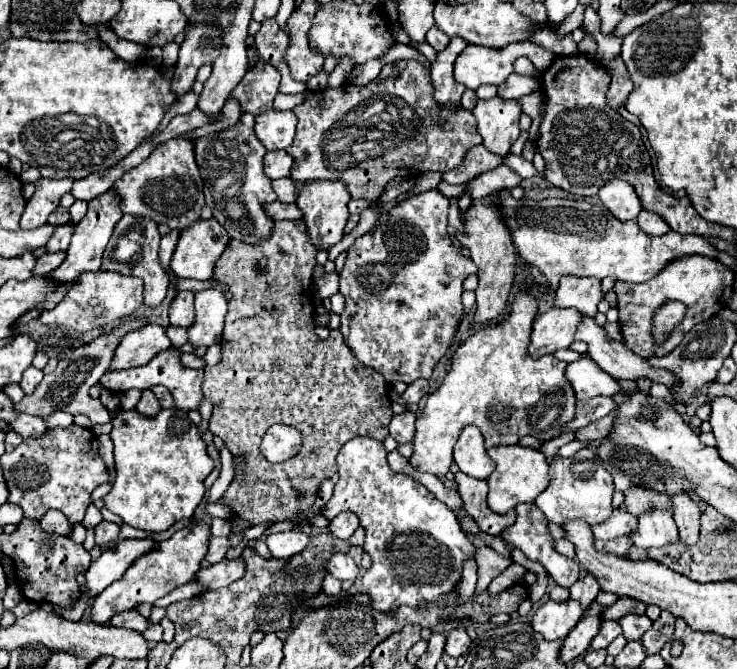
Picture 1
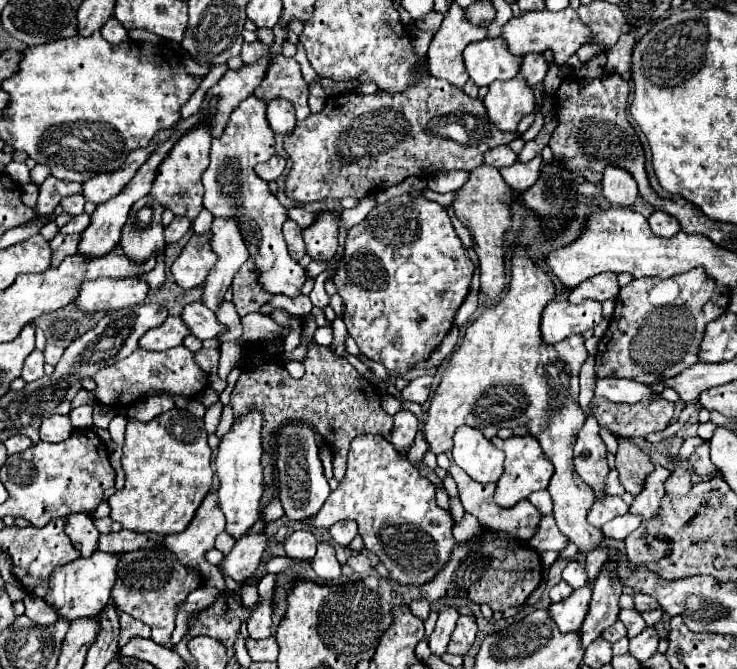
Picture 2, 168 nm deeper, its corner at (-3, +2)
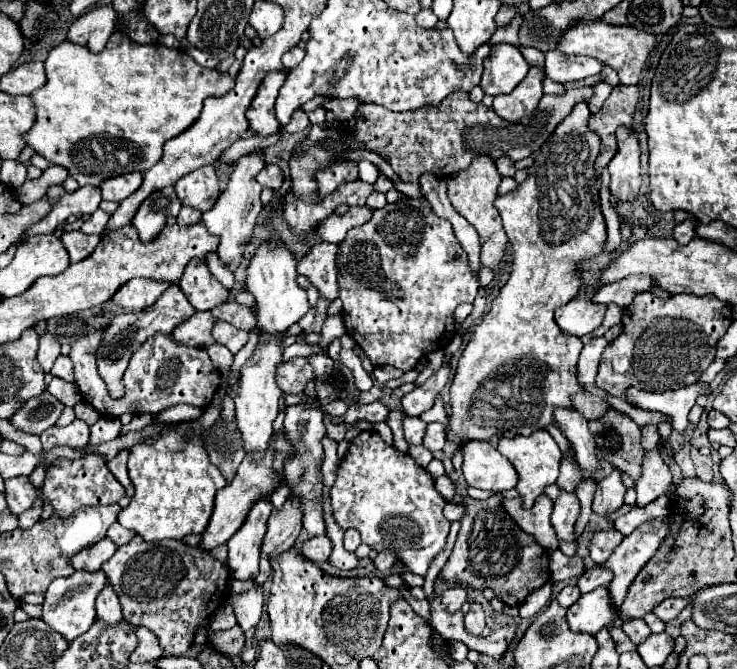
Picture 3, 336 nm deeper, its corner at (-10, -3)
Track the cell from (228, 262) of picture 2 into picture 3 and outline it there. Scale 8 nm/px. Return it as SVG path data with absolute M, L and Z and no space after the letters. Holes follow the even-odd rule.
M258 152L244 154L236 162L234 174L230 174L228 186L220 194L216 206L212 210L208 210L208 212L202 214L202 220L204 220L206 228L212 234L220 236L218 256L228 266L228 270L232 270L232 272L240 266L242 256L244 256L244 250L246 250L246 242L244 240L250 240L252 238L254 228L256 228L256 222L258 222L258 214L262 212L262 202L260 202L260 190L262 190L262 186L256 182L256 174L264 166L266 166L266 162L264 162L264 156L262 154L258 154Z

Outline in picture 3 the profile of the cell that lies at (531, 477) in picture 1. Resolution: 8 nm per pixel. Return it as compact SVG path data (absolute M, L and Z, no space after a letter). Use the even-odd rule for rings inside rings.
M536 430L530 436L514 436L514 438L500 438L498 442L498 450L500 454L504 454L516 468L520 480L516 490L520 492L526 508L534 506L534 500L544 492L546 486L554 484L558 480L560 474L560 460L562 460L562 452L558 448L558 444L554 442L554 438L546 432L546 430Z

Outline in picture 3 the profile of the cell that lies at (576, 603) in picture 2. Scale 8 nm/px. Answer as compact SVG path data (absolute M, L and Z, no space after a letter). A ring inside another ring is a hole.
M606 586L582 594L578 602L568 608L568 624L574 632L596 634L598 630L610 626L616 616L618 612Z

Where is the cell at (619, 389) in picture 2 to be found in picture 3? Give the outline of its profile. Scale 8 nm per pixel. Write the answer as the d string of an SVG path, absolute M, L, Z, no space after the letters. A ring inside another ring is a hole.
M696 382L696 384L690 384L686 388L666 390L662 394L628 388L626 394L628 394L628 400L634 406L642 408L642 410L656 410L656 412L672 416L672 430L682 434L688 428L688 412L690 412L690 408L696 404L698 396L710 394L710 386L702 384L702 382Z

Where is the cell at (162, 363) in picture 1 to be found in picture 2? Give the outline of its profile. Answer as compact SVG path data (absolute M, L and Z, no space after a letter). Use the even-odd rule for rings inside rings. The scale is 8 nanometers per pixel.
M179 345L179 347L171 347L167 351L161 351L161 353L135 349L127 359L117 361L117 365L101 369L93 377L93 381L97 383L97 389L95 389L97 399L103 405L109 405L115 409L115 407L127 407L137 397L141 397L141 393L147 393L151 389L159 389L159 391L165 391L171 395L183 395L183 397L191 399L207 387L209 377L195 365L193 353L185 345Z

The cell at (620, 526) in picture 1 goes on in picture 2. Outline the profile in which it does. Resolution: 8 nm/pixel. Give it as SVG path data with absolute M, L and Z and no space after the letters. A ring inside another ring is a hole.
M607 495L603 501L593 503L593 507L587 515L587 521L593 527L603 527L607 521L611 521L619 515L627 515L627 513L629 513L629 505L621 497Z

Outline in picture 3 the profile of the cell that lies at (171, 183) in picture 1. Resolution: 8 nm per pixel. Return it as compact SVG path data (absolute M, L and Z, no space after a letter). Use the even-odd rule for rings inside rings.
M202 166L176 182L176 194L184 206L206 212L220 196L220 182L214 166Z

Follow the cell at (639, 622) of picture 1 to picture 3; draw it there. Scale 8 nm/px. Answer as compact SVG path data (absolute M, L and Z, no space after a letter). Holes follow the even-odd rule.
M636 618L636 620L628 620L622 630L628 634L628 638L634 642L634 644L640 644L644 642L648 636L650 636L650 628L646 626L646 622L642 618Z

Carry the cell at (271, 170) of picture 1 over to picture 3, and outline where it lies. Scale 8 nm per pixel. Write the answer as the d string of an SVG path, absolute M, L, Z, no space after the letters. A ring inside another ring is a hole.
M266 164L266 166L262 168L262 172L256 176L256 180L258 180L260 186L272 188L272 190L276 192L276 190L280 190L280 186L282 186L282 182L284 182L284 174L282 174L280 166L276 166L276 164Z

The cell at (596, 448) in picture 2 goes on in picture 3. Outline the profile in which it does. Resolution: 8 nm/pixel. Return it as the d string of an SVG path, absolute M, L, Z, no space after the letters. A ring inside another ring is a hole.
M558 408L554 410L554 422L576 450L578 464L594 474L594 470L600 468L600 460L596 458L596 442L588 430L588 420L574 408Z

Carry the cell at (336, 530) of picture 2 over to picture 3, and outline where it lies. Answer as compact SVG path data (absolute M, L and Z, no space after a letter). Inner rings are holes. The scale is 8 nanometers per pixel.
M346 530L346 534L344 534L344 548L348 552L354 552L358 546L360 546L360 534L358 534L358 530Z

